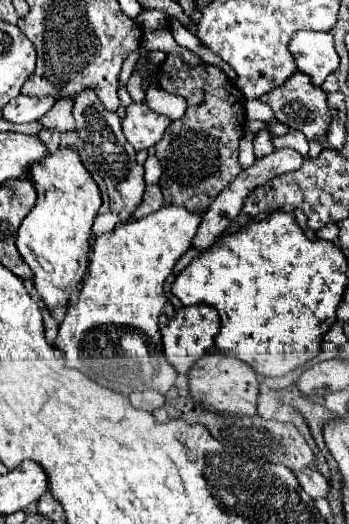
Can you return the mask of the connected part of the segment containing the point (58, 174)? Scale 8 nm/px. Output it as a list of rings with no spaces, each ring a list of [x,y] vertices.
[[[58,148],[56,154],[48,154],[44,160],[36,162],[30,168],[30,180],[36,186],[38,200],[34,208],[28,212],[28,216],[22,220],[18,228],[18,238],[16,238],[16,248],[24,262],[30,266],[34,278],[34,288],[44,302],[46,310],[54,310],[70,300],[70,292],[78,292],[80,282],[84,280],[84,274],[88,270],[88,250],[90,250],[90,236],[92,236],[92,222],[98,214],[98,208],[102,204],[100,192],[84,164],[80,162],[80,156],[72,148]]]

